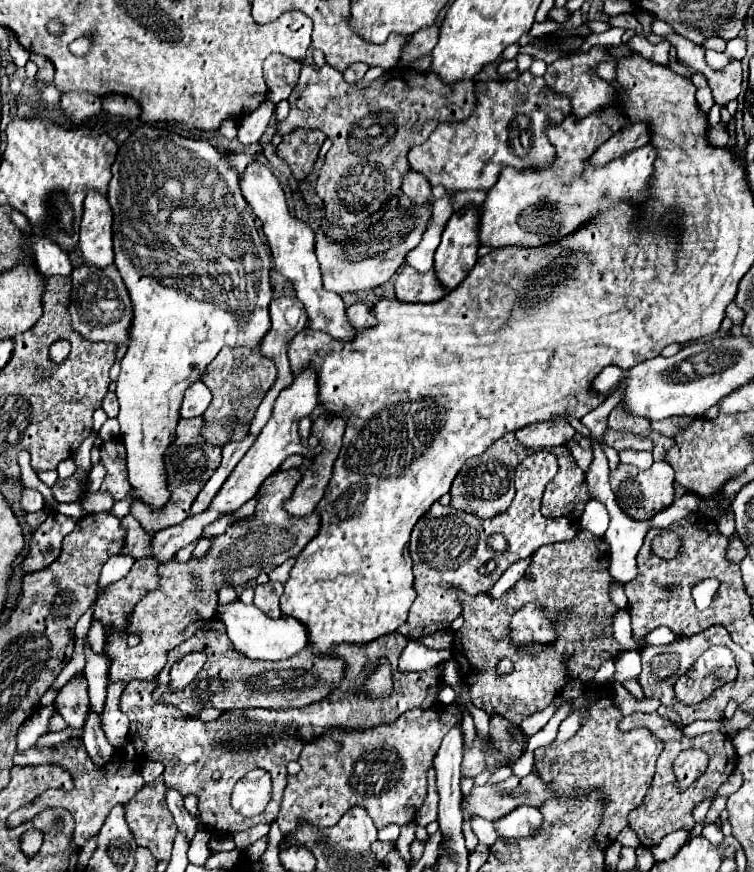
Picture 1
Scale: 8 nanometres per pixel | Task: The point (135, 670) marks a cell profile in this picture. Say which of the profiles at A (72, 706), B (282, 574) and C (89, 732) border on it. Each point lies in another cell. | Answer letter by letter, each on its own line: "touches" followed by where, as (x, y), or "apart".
A: apart
B: touches (280, 564)
C: apart

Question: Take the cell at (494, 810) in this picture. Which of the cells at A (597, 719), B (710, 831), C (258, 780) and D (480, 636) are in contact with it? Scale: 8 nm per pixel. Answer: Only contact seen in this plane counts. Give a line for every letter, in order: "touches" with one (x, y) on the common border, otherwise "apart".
A: touches (545, 781)
B: apart
C: apart
D: apart

